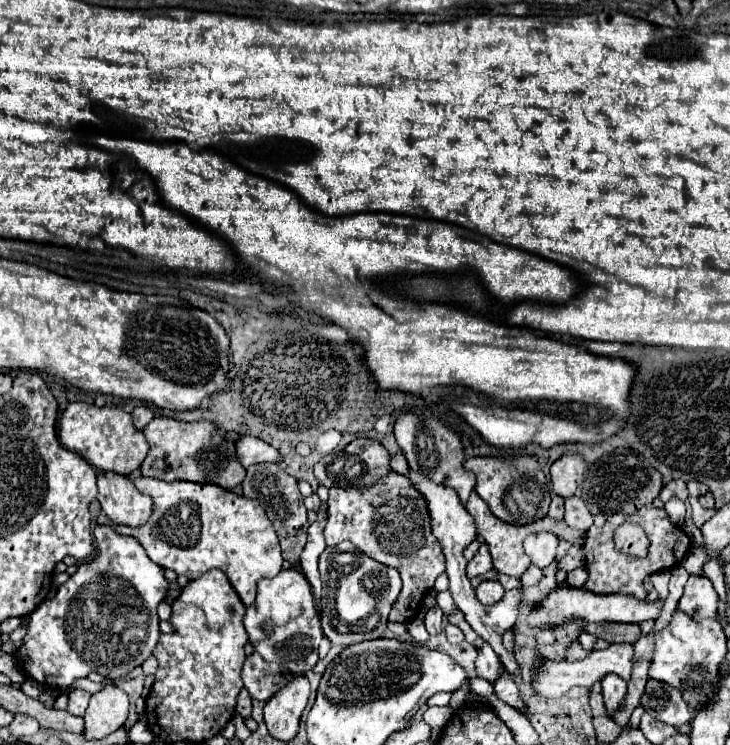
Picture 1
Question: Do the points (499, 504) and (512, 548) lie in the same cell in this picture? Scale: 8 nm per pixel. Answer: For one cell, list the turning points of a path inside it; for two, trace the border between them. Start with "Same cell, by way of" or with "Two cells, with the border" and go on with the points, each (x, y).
Two cells, with the border (474, 491), (486, 502), (496, 518), (508, 524), (523, 526), (547, 517)

